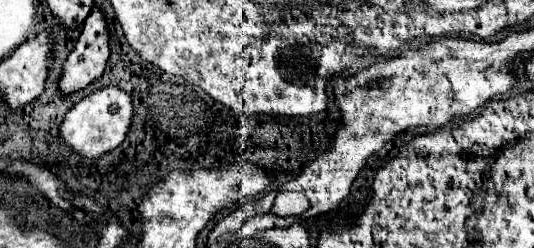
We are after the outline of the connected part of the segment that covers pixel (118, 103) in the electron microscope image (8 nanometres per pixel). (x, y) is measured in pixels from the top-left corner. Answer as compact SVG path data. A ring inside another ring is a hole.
M107 86L103 90L93 92L91 96L83 98L79 104L75 104L73 110L67 112L61 128L59 128L59 136L63 140L65 146L71 148L71 152L87 158L87 160L95 160L111 150L115 150L131 124L131 116L133 116L133 104L131 104L131 96L115 86Z

